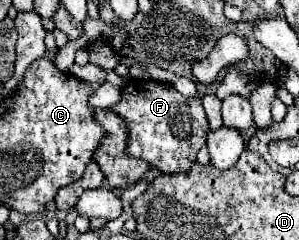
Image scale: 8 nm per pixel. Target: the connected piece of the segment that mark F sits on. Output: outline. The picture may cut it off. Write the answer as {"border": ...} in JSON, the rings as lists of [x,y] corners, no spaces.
{"border":[[[151,79],[127,81],[121,101],[113,107],[117,115],[125,117],[129,125],[129,149],[127,153],[147,161],[153,169],[163,173],[183,173],[193,165],[197,151],[207,145],[209,121],[201,99],[185,97],[175,87]]]}

